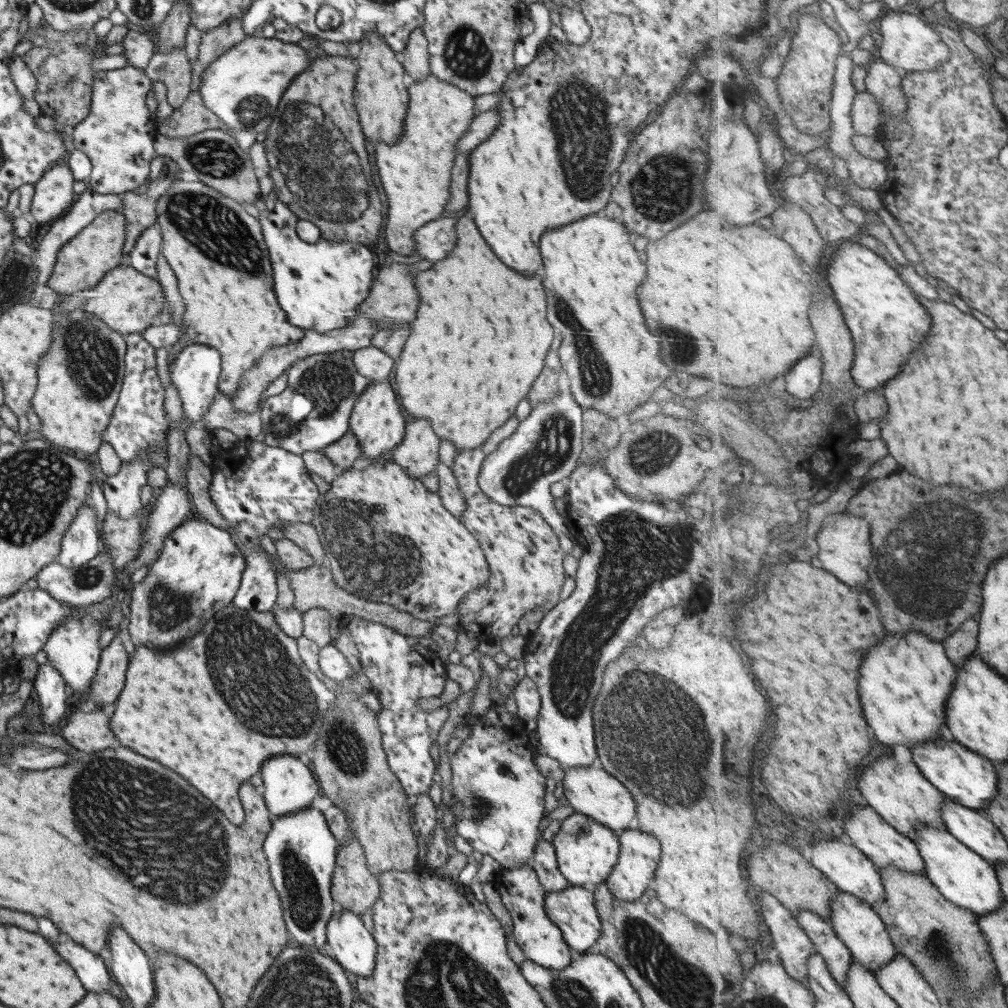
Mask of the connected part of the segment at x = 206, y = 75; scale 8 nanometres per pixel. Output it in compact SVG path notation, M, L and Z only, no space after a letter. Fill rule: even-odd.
M259 36L244 37L236 46L228 49L222 56L215 58L203 70L198 92L203 105L215 116L219 117L229 128L247 130L257 134L263 132L276 116L279 99L289 84L303 72L312 61L314 51L306 51L298 44L285 44L279 40L260 38Z

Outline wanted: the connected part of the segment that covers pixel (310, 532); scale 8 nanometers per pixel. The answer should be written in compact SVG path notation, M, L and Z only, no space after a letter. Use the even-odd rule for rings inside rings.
M293 522L284 523L280 530L285 539L305 550L306 554L314 561L314 565L317 567L326 565L323 545L321 545L313 527L301 522Z

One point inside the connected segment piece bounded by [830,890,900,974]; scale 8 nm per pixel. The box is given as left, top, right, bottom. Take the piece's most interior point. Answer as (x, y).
(859, 925)

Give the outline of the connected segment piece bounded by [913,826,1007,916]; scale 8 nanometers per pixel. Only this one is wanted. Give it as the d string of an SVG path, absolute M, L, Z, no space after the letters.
M921 826L917 828L913 840L924 856L928 877L947 900L979 916L988 915L989 912L995 912L1003 906L1007 898L1001 890L1000 875L996 867L963 844L952 832L943 827Z

